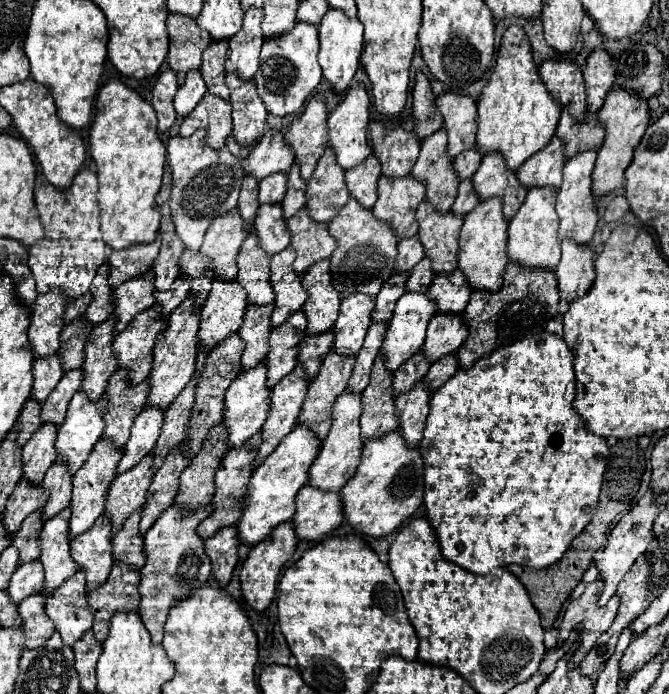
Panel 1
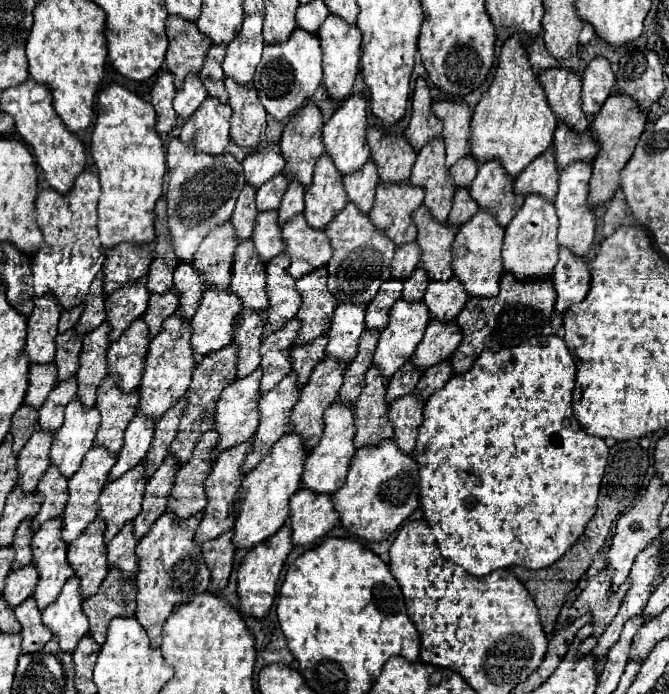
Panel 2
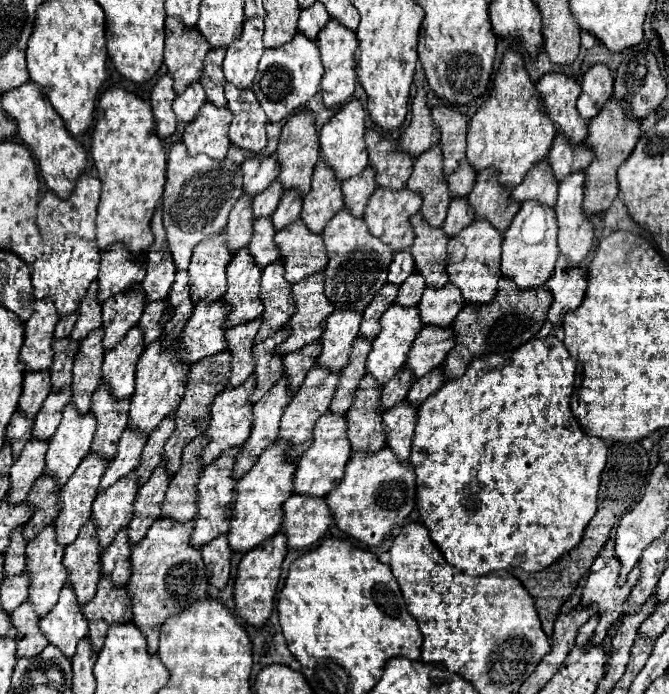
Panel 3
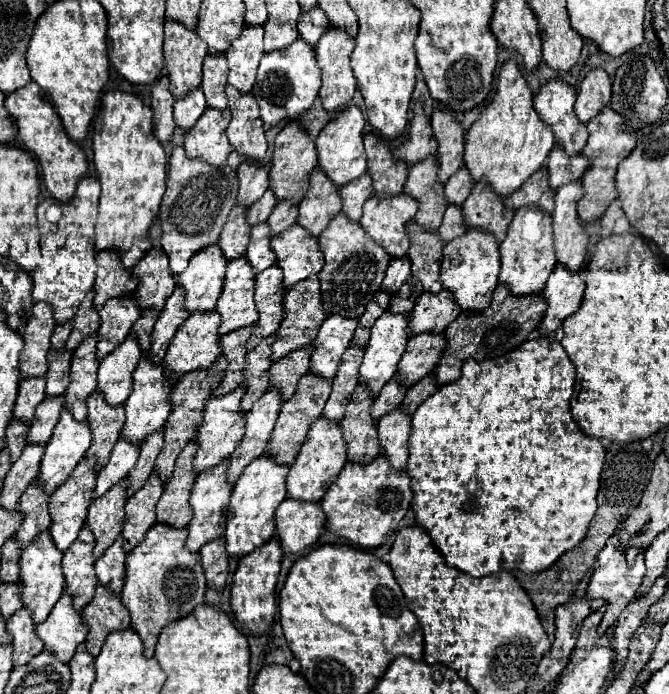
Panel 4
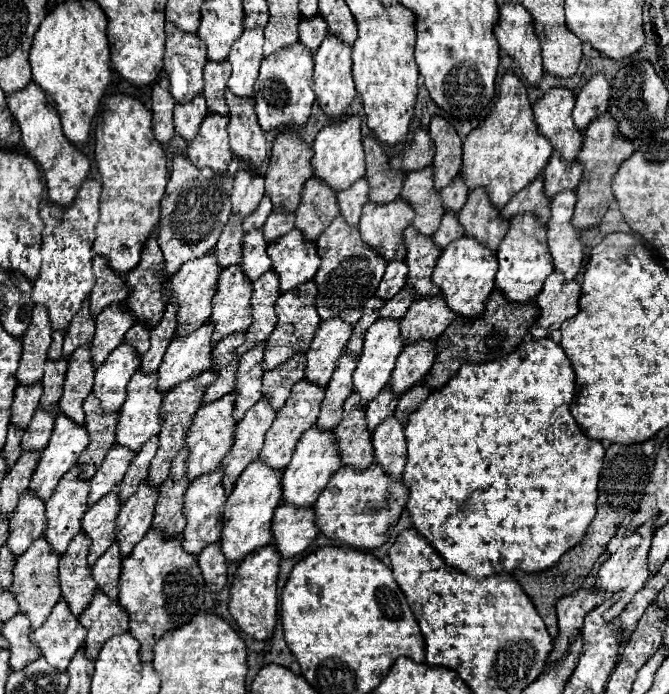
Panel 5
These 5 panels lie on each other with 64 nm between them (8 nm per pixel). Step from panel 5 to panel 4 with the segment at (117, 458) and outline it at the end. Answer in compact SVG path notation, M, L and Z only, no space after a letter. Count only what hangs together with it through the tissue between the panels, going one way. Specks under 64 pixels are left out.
M118 440L116 442L108 464L98 472L94 498L100 498L116 482L120 482L122 478L128 476L130 468L134 468L134 464L138 460L138 448L140 448L140 444L134 444L134 442L128 442L128 440Z

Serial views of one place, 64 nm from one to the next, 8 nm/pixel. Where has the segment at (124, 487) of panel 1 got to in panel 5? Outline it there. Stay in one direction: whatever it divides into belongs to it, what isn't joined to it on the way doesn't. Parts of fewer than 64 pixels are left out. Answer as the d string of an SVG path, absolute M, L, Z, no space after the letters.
M118 488L102 496L98 504L90 506L82 518L82 530L92 538L92 546L88 552L88 564L92 566L110 544L116 540L116 518L122 502L118 500Z

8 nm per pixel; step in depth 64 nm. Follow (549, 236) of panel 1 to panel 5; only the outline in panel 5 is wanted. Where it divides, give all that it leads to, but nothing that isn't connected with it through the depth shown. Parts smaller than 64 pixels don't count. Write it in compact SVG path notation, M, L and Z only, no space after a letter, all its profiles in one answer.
M522 212L522 216L514 216L510 220L510 230L506 238L500 242L496 256L498 256L498 272L496 272L496 288L504 294L510 302L528 302L538 296L542 290L546 278L554 272L552 256L548 254L548 228L544 224L538 224L538 216Z

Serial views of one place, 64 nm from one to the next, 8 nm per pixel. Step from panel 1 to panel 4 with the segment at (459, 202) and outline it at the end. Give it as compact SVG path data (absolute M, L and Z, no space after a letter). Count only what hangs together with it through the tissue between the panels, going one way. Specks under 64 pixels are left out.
M450 204L446 208L446 214L444 214L444 220L442 220L442 226L438 228L438 234L444 242L450 242L458 236L462 236L466 232L468 224L462 216L462 206L456 206L456 204Z

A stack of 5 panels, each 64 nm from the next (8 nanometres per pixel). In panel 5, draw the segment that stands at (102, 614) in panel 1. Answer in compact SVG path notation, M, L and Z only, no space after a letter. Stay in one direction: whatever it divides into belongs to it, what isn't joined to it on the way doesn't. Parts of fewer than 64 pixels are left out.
M96 590L88 608L78 616L80 624L88 630L84 648L88 660L96 660L102 644L116 634L128 632L128 614L116 602L110 600L102 590Z

